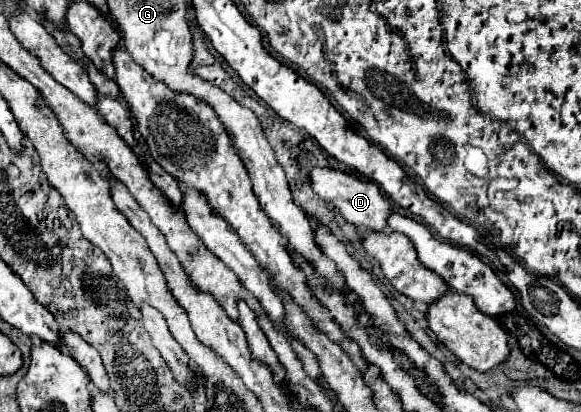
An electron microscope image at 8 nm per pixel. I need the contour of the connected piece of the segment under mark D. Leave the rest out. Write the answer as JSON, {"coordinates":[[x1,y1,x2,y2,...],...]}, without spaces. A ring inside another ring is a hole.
{"coordinates":[[315,168,311,172,311,186,313,192,319,194,323,200,333,204,339,214,349,222,355,224,357,228,367,228,373,232,383,232,387,226,387,218,393,214,391,202,381,194,379,186,367,180,361,180,357,176,339,172,339,170,329,170,329,168]]}

